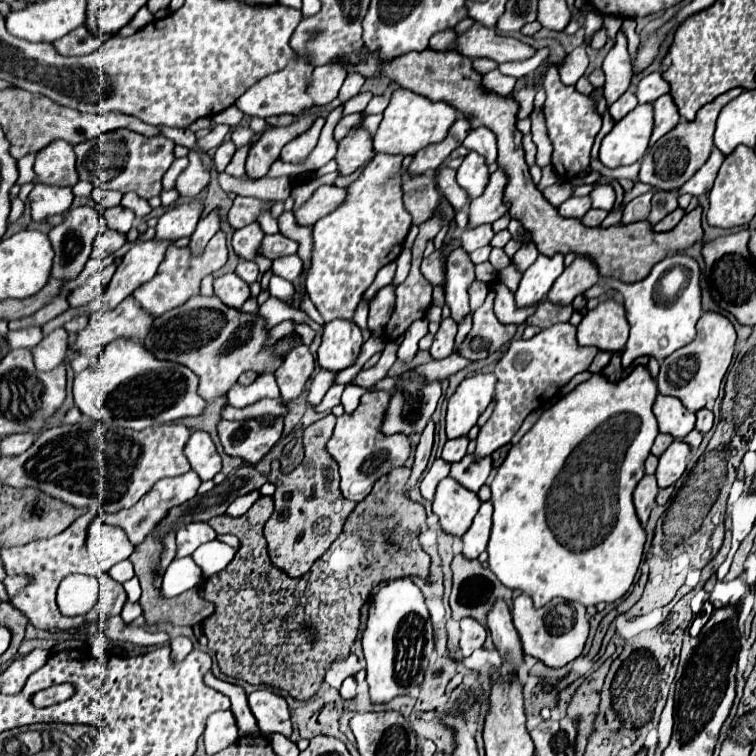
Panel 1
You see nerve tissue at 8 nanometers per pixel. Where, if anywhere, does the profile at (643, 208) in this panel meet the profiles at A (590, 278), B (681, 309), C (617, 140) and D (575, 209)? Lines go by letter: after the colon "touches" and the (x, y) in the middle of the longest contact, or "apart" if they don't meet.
A: apart
B: apart
C: apart
D: apart

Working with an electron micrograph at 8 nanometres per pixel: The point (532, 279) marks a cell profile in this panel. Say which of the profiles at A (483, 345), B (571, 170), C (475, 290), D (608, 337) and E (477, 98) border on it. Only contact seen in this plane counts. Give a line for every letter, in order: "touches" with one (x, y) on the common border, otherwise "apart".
A: apart
B: apart
C: apart
D: apart
E: touches (552, 254)

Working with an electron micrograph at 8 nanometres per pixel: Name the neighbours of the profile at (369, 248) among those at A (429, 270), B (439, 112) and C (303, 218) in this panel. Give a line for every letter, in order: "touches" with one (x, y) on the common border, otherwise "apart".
A: apart
B: touches (390, 154)
C: touches (333, 209)

